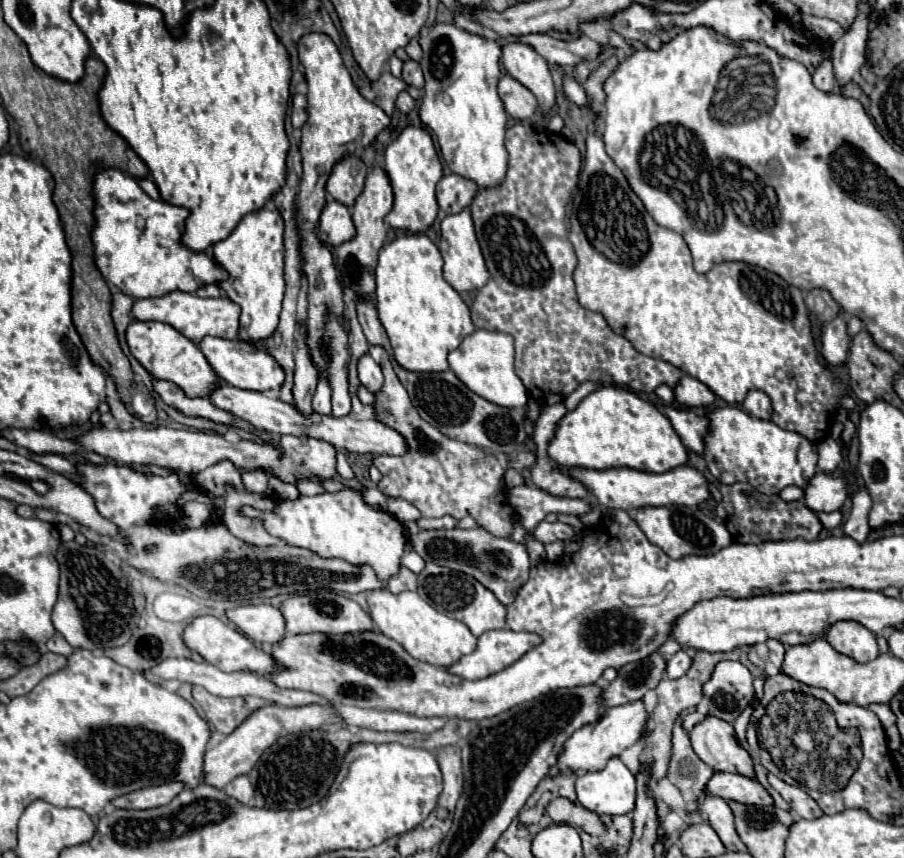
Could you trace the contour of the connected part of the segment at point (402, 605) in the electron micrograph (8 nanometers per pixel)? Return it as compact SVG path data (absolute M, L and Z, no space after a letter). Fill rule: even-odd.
M369 590L367 604L377 630L401 644L413 658L421 662L447 668L477 648L477 636L473 636L463 622L437 612L417 592L399 592L395 596L389 590Z

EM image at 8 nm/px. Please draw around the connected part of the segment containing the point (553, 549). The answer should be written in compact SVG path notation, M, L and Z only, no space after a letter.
M549 542L549 544L545 544L545 550L547 550L547 560L549 562L561 560L561 556L563 556L563 542Z

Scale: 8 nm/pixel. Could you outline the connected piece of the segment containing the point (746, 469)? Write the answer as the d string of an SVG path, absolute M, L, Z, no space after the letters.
M735 405L711 408L707 412L709 430L705 432L703 458L709 472L723 484L749 482L763 494L779 494L789 484L807 482L817 468L817 448L797 432L777 428L775 422L757 420Z

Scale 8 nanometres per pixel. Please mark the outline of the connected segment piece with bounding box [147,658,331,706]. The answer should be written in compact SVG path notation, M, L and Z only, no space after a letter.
M167 658L161 664L153 666L147 672L149 678L159 678L163 682L167 680L179 680L179 682L189 682L189 684L197 684L203 686L207 692L215 694L215 696L259 696L265 698L269 702L275 702L279 706L307 706L307 704L327 704L331 706L329 700L311 694L311 692L301 692L301 690L285 690L275 686L275 682L267 676L261 674L253 674L253 672L223 672L217 666L209 664L209 662L195 662L195 660L187 660L187 658Z

